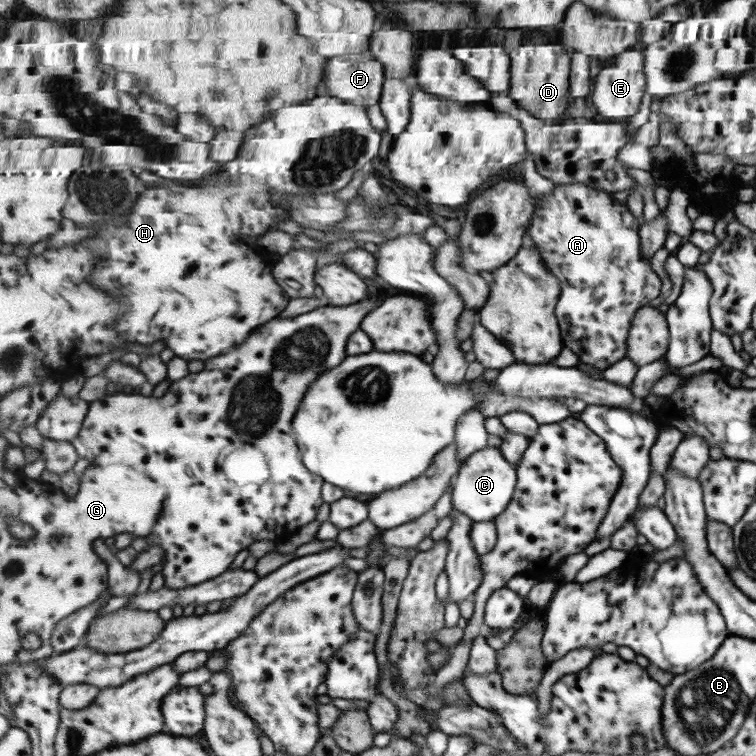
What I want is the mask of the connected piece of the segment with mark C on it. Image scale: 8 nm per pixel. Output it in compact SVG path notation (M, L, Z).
M485 447L483 450L471 454L461 465L461 470L454 479L453 508L467 514L474 522L490 522L501 517L510 508L518 486L518 470L501 452L500 448Z

